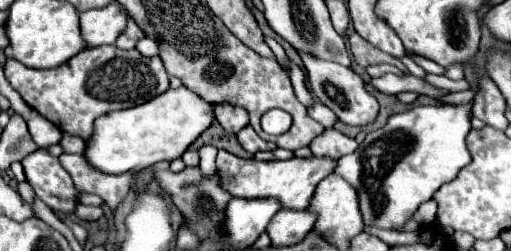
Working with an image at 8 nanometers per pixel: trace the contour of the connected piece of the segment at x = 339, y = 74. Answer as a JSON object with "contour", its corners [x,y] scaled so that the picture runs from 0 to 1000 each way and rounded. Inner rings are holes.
{"contour":[[[583,203],[583,211],[603,283],[603,323],[607,323],[614,386],[622,386],[634,418],[642,418],[665,482],[673,482],[681,498],[705,498],[705,506],[732,490],[732,474],[740,458],[740,402],[712,355],[712,323],[705,299],[697,299],[685,267],[669,267],[654,243],[622,235],[595,203]]]}

